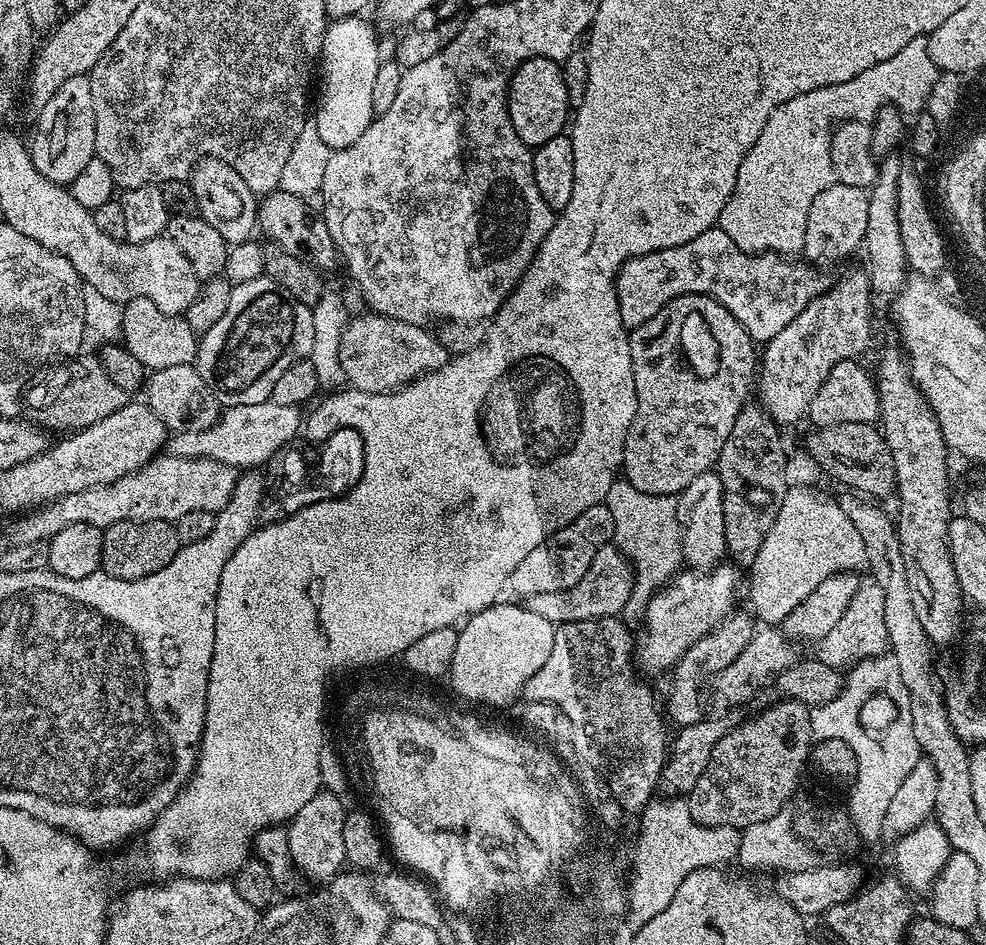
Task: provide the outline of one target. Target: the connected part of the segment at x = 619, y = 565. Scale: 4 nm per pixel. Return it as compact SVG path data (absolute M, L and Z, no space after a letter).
M615 543L603 544L594 554L594 562L590 562L590 570L582 578L582 582L574 582L566 590L554 590L554 594L534 594L527 597L526 606L546 618L546 622L555 624L569 624L583 620L597 620L607 616L619 617L623 613L626 602L632 597L634 583L634 569L628 559L623 556Z

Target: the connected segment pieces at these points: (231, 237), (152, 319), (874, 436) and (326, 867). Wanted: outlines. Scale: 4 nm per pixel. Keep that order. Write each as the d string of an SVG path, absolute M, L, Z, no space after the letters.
M205 156L192 167L190 183L197 199L198 215L210 222L225 242L231 246L253 239L258 228L258 196L246 182L242 182L242 174L238 174L234 166L216 156Z
M134 298L123 305L120 332L122 337L124 336L123 347L127 348L130 354L134 354L134 358L138 358L138 362L142 362L145 369L155 370L166 366L186 366L196 362L198 333L190 330L188 319L180 314L163 312L158 306L154 306L154 302L150 302L150 298Z
M846 422L842 426L816 428L808 436L808 456L826 475L845 484L848 487L845 489L855 490L872 498L896 492L894 454L890 446L886 446L883 431L876 424Z
M316 792L314 798L310 798L310 802L306 802L306 806L302 806L302 810L298 810L298 814L292 817L286 828L289 850L295 867L316 880L327 881L337 875L346 864L346 845L342 839L342 828L348 812L340 800L343 799L335 792Z

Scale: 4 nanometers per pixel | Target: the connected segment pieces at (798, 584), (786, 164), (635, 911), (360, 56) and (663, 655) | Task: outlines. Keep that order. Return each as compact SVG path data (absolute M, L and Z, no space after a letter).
M789 487L786 498L782 498L782 510L778 510L778 518L774 518L774 526L770 526L758 558L750 565L751 611L757 621L779 625L826 578L835 572L856 572L867 563L862 534L854 530L854 522L846 518L835 499L824 500L823 494L812 488Z
M835 84L810 90L806 94L798 94L798 98L790 98L790 102L779 104L774 114L770 114L766 126L762 126L762 134L758 134L758 142L754 142L746 158L742 158L742 166L738 166L734 194L730 194L726 206L722 206L718 226L730 234L730 238L734 238L734 246L743 252L774 252L789 258L803 253L810 206L814 198L818 198L818 194L822 194L822 190L834 182L831 164L832 135L837 125L853 115L852 107L856 104L856 96L852 90L852 84Z
M656 798L643 809L640 820L640 841L636 844L634 855L634 871L631 873L629 887L629 917L631 920L645 924L654 918L654 914L662 914L666 906L670 906L670 898L674 898L678 886L682 886L682 878L699 868L715 868L727 865L727 860L735 861L740 854L741 829L730 826L702 826L694 822L688 809L688 801L684 798Z
M363 15L333 19L324 32L318 61L320 105L314 108L314 123L329 150L345 148L366 134L374 119L373 85L382 61L376 32Z
M721 562L711 570L680 570L648 602L642 617L644 637L638 640L638 664L645 673L664 672L676 663L706 634L728 619L736 600L740 576L731 563Z

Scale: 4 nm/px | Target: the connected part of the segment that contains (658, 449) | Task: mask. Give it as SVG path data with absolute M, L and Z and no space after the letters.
M676 296L665 308L658 310L654 318L642 322L642 326L631 329L628 345L630 362L634 370L636 417L626 434L622 476L630 482L630 486L634 486L634 490L642 490L642 494L676 496L682 490L686 490L686 486L690 486L690 482L694 482L698 474L715 469L716 461L722 454L722 446L726 446L726 438L730 438L730 430L734 430L734 422L738 414L744 409L745 404L749 403L748 391L751 388L753 391L754 377L758 372L758 348L748 331L742 326L742 322L738 322L738 318L734 318L734 314L730 314L730 310L726 310L726 306L722 306L722 302L718 302L712 296Z

